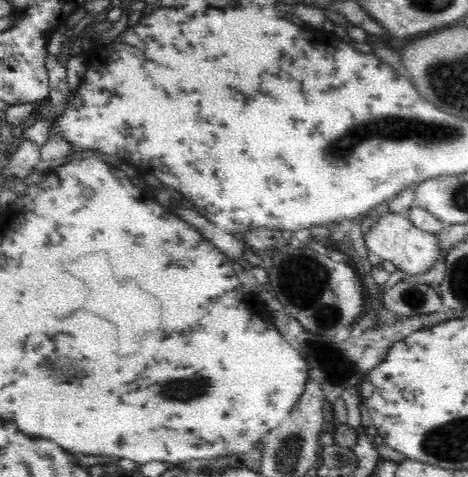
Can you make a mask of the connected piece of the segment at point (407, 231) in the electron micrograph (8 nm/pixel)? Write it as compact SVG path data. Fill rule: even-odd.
M388 211L365 234L364 243L368 252L378 254L382 260L390 260L398 270L404 271L406 275L424 275L424 272L434 268L440 256L438 236L440 233L432 233L414 226L405 214Z

